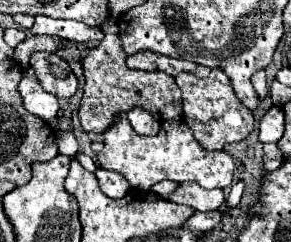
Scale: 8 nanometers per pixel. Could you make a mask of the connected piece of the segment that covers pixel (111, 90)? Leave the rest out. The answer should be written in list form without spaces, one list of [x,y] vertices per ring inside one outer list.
[[[108,18],[102,24],[104,40],[88,52],[84,58],[84,96],[78,106],[78,118],[82,122],[82,128],[86,132],[104,132],[112,118],[118,112],[128,112],[134,106],[144,108],[150,112],[156,120],[174,120],[182,116],[182,100],[180,100],[180,88],[174,82],[172,76],[166,72],[138,72],[126,68],[126,52],[122,52],[120,38],[118,38],[118,26],[112,18]]]

